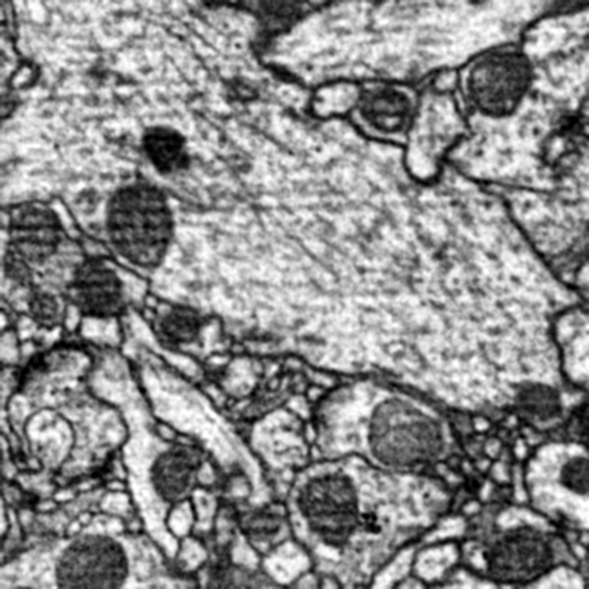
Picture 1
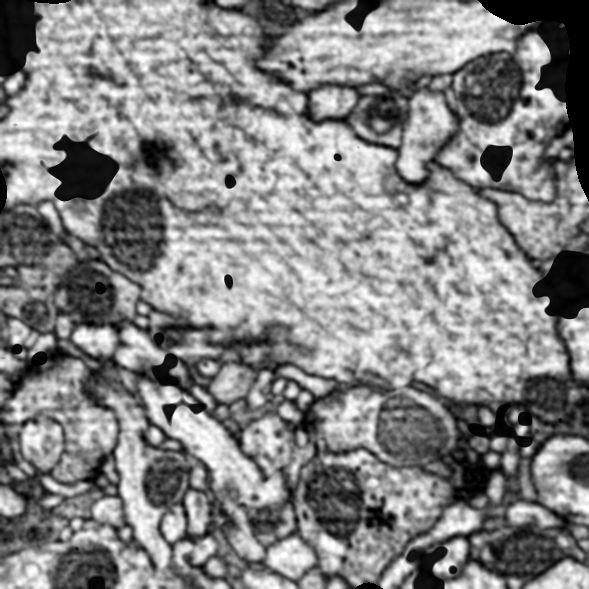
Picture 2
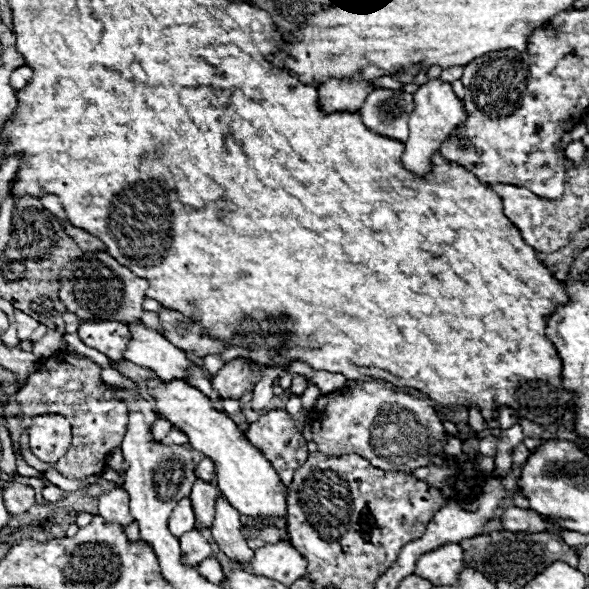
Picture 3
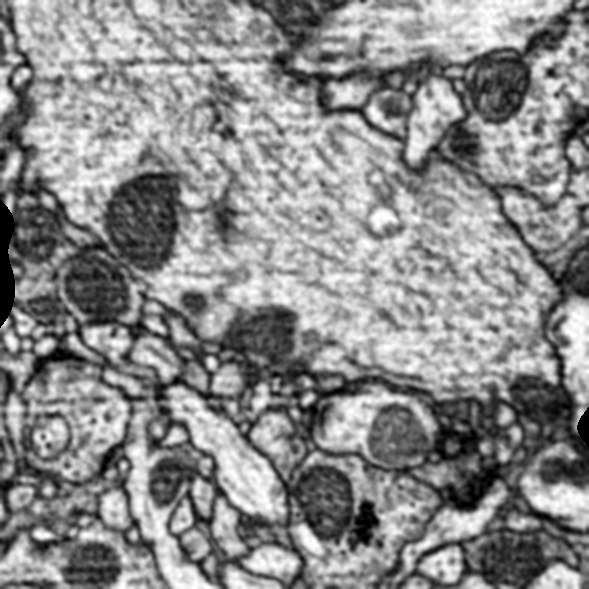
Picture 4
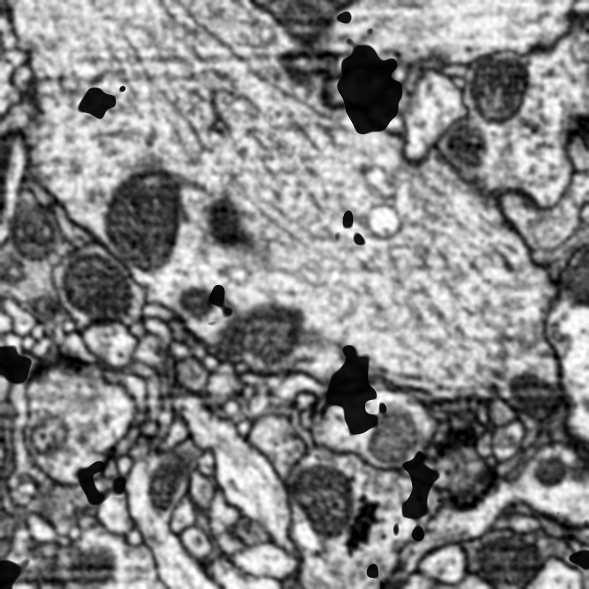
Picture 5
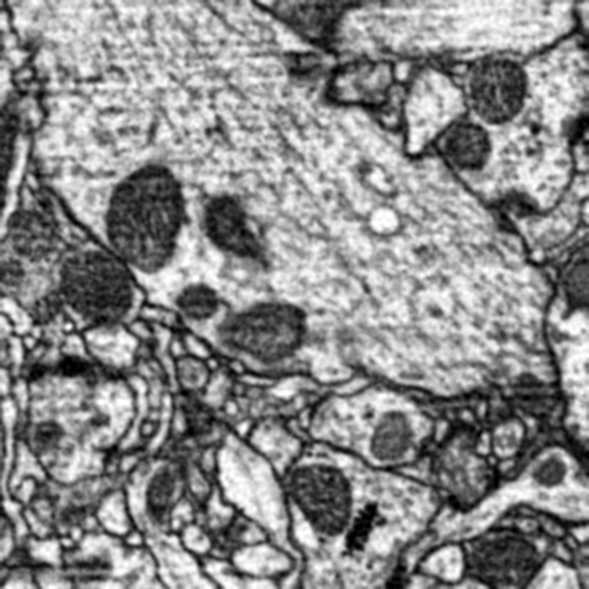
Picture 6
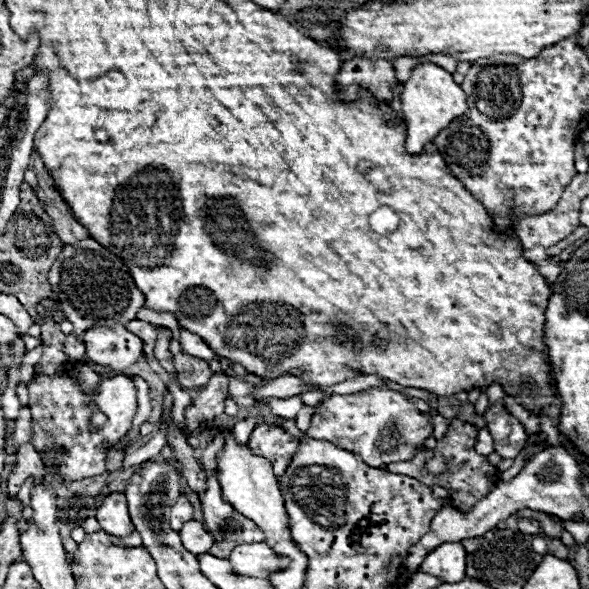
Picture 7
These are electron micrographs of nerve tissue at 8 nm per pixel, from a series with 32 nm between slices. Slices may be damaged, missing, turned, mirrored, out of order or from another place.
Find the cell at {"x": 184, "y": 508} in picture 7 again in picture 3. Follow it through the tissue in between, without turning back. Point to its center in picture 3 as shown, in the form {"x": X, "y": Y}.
{"x": 183, "y": 520}

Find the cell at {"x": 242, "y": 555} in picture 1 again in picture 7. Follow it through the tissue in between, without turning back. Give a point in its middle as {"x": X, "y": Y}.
{"x": 217, "y": 512}

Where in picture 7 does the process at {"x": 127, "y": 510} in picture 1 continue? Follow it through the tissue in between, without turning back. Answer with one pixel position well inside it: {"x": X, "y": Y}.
{"x": 115, "y": 518}

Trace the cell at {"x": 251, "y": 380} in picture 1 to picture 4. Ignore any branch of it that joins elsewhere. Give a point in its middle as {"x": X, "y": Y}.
{"x": 230, "y": 381}

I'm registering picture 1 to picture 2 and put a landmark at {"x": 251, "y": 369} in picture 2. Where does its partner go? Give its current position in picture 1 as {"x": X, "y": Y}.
{"x": 259, "y": 364}

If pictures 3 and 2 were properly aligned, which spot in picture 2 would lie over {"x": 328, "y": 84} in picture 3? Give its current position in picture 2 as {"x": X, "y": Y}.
{"x": 320, "y": 89}

